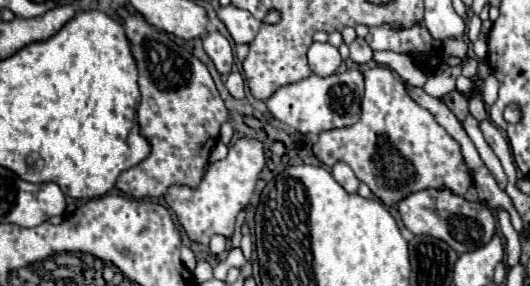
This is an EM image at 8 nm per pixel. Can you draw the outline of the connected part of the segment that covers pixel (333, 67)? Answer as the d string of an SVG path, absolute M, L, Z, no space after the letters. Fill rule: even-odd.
M313 43L307 51L307 57L309 57L311 71L319 77L333 75L337 71L337 67L341 65L339 51L329 43Z

